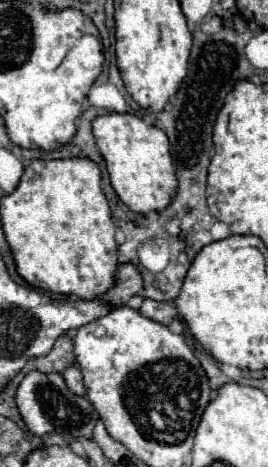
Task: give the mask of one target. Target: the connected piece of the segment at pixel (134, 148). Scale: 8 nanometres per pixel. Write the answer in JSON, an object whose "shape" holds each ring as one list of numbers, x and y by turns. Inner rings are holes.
{"shape":[[106,114,92,122,96,144,106,160,112,188,118,198,136,214,162,212,178,194,178,180,170,156,168,136,156,128,144,124,132,114]]}

